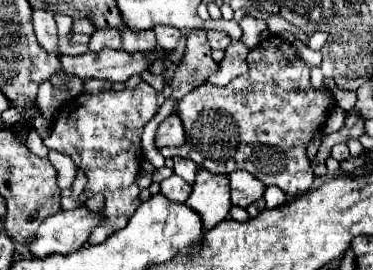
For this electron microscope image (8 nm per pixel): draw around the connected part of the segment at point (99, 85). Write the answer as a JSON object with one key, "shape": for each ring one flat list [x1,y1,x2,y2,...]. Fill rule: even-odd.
{"shape":[[87,79,87,81,83,81,83,85,85,85,87,93,101,93,101,91,111,89,111,83,103,81,103,79]]}

